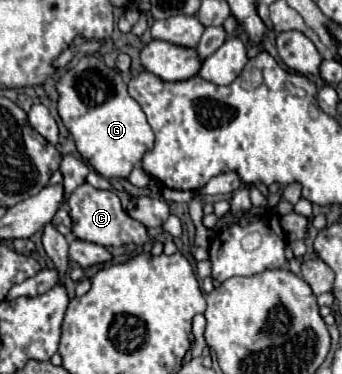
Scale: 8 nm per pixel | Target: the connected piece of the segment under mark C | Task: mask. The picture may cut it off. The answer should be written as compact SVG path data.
M83 183L71 193L67 205L69 205L69 215L73 219L73 235L81 241L97 243L103 247L121 247L129 243L143 247L151 241L147 229L141 223L129 219L129 215L123 211L121 199L115 195L115 191L99 191L89 183Z

